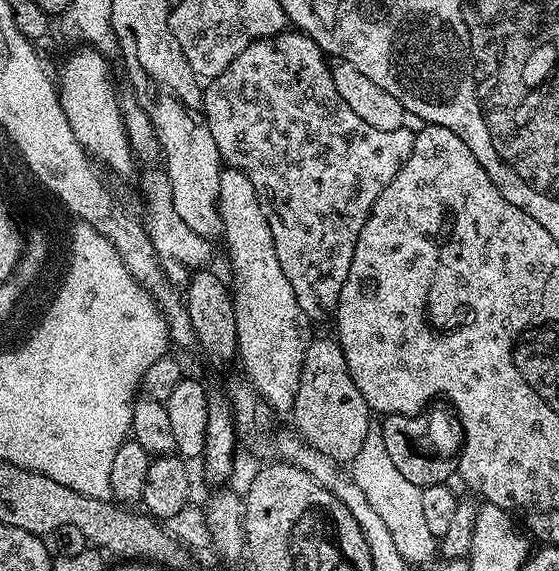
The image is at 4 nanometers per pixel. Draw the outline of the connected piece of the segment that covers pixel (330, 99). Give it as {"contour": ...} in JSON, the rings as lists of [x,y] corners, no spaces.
{"contour":[[[284,30],[276,36],[264,40],[255,40],[221,74],[206,81],[203,88],[203,113],[209,122],[209,134],[213,134],[213,142],[217,142],[219,159],[226,167],[241,170],[253,182],[253,190],[261,202],[261,210],[265,210],[265,218],[269,222],[269,230],[273,230],[273,246],[277,246],[277,262],[281,262],[281,270],[285,270],[285,278],[289,278],[289,286],[293,286],[293,298],[297,298],[301,310],[311,321],[330,321],[335,314],[335,307],[341,298],[341,286],[345,286],[345,278],[349,278],[349,262],[353,262],[353,250],[357,250],[357,238],[361,234],[361,226],[371,212],[373,202],[393,182],[397,170],[405,166],[409,154],[413,154],[415,132],[404,126],[397,130],[373,130],[369,122],[365,122],[359,115],[353,114],[349,106],[345,106],[345,98],[337,94],[337,86],[333,86],[333,74],[328,57],[313,42],[313,38],[298,30]]]}

